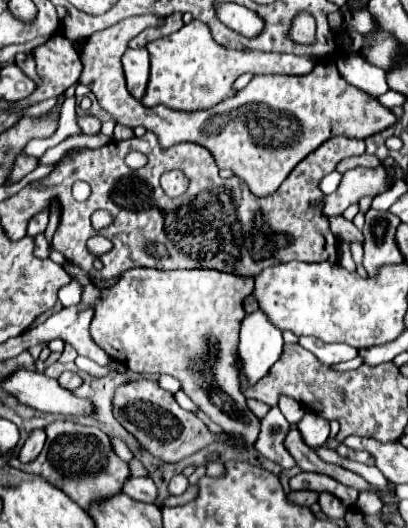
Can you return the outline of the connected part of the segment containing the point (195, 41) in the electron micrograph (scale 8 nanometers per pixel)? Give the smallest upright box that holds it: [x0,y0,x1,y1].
[141,20,315,112]

